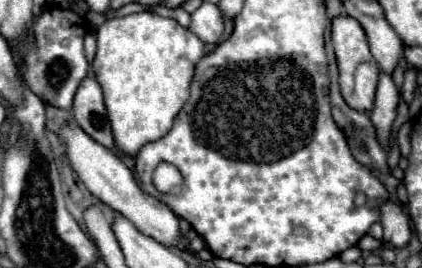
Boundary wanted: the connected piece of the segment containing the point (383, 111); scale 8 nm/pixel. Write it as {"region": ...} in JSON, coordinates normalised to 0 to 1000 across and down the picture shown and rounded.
{"region":[[[903,272],[893,347],[889,347],[889,399],[879,414],[879,451],[908,541],[917,534],[927,466],[941,437],[941,384],[945,384],[945,340],[931,310],[931,287],[922,287],[922,272]]]}

